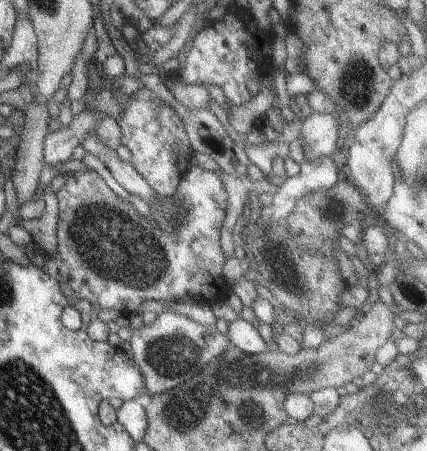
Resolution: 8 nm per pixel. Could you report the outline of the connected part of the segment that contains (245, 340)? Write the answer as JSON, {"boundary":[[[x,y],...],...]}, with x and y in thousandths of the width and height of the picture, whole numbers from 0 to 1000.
{"boundary":[[[560,703],[532,718],[532,732],[527,736],[532,754],[562,778],[590,787],[607,785],[635,769],[635,765],[623,763],[614,749],[609,749],[590,714],[581,716]]]}

